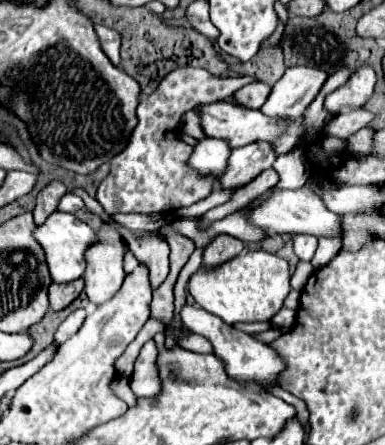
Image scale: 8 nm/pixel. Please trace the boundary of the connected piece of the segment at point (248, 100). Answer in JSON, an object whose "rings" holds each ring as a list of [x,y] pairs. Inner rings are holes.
{"rings":[[[251,82],[235,92],[235,98],[247,108],[261,108],[269,96],[271,88],[263,82]]]}

